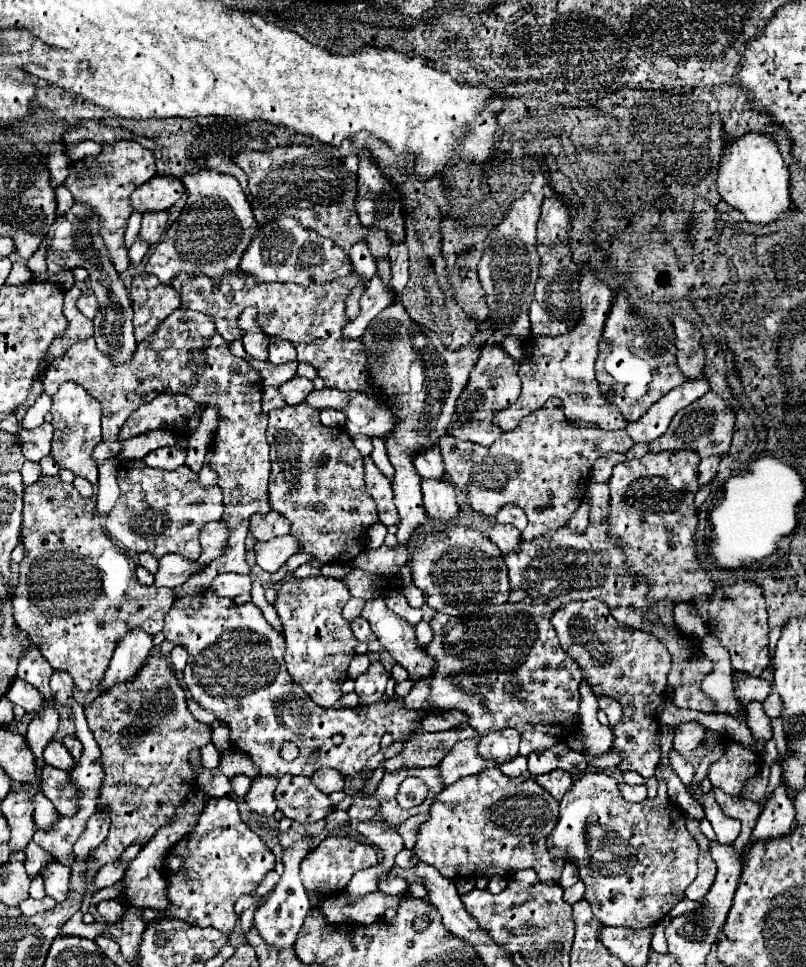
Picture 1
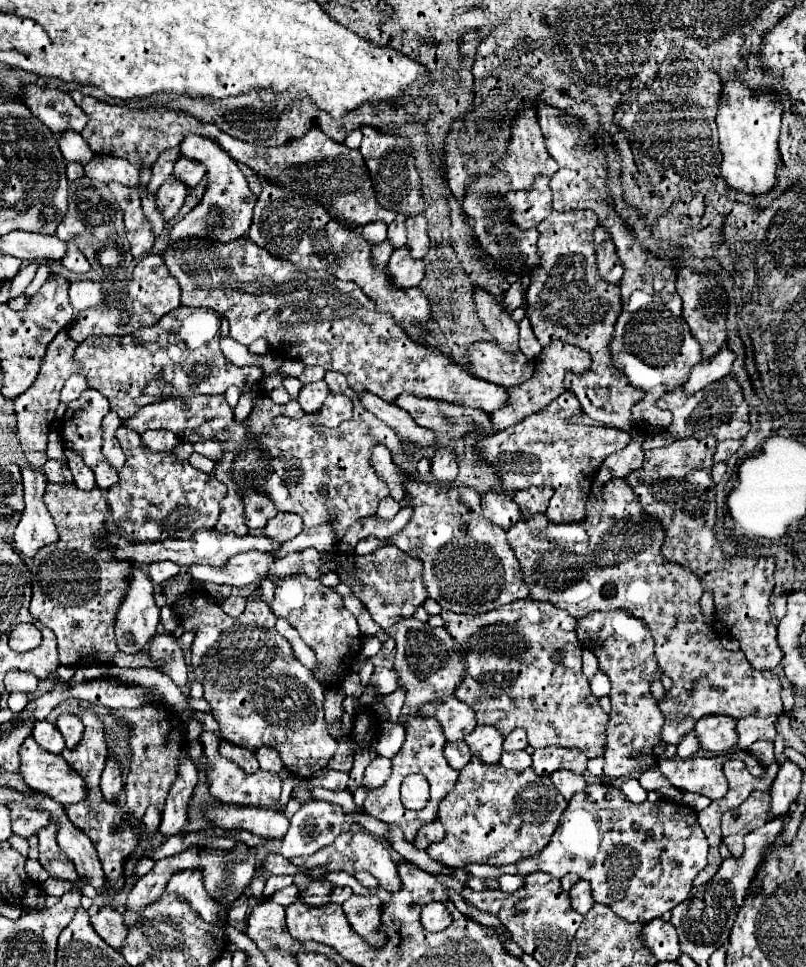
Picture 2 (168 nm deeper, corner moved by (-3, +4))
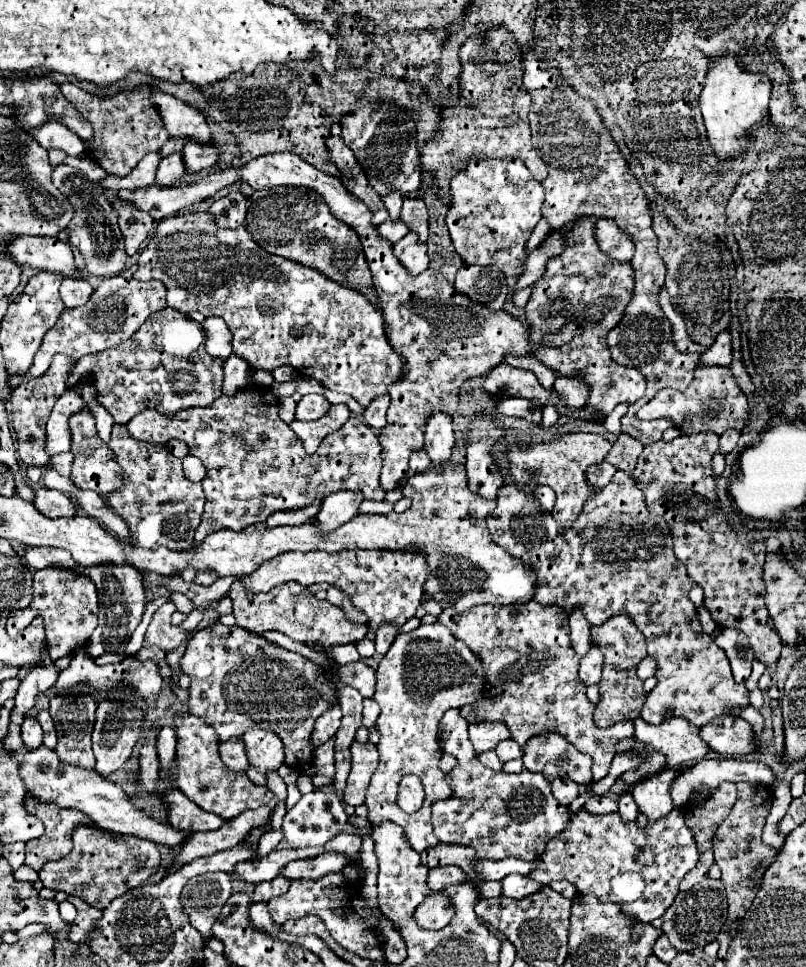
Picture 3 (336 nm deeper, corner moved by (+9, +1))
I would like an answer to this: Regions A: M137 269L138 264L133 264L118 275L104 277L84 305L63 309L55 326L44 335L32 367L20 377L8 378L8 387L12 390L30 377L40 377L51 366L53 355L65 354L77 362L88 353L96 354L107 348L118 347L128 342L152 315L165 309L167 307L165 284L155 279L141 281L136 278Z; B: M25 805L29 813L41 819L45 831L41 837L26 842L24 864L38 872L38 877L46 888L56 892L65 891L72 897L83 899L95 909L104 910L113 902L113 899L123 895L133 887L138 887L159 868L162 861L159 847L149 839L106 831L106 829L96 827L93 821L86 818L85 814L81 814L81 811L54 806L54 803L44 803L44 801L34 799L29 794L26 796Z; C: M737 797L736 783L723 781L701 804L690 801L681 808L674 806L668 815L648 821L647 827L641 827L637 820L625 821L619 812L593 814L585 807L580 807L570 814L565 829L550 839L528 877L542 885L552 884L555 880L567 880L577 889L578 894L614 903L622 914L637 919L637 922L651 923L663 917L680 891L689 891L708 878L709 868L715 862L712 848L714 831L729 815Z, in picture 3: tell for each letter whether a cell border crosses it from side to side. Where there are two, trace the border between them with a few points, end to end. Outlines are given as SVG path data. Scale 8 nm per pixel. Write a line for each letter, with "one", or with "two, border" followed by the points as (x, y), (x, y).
A: one
B: two, border (94, 826), (79, 823), (72, 831), (69, 852), (63, 858), (50, 861), (37, 871)
C: two, border (681, 808), (684, 822), (694, 838), (698, 858), (680, 881), (680, 890)

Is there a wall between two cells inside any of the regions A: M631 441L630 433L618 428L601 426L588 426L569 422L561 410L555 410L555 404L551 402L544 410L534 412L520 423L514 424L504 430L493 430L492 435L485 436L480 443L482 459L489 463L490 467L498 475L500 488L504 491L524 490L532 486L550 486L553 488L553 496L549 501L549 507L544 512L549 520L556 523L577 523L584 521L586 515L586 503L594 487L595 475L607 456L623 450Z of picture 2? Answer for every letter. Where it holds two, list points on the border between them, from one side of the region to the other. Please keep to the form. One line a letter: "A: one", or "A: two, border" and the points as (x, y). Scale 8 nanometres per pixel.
A: one

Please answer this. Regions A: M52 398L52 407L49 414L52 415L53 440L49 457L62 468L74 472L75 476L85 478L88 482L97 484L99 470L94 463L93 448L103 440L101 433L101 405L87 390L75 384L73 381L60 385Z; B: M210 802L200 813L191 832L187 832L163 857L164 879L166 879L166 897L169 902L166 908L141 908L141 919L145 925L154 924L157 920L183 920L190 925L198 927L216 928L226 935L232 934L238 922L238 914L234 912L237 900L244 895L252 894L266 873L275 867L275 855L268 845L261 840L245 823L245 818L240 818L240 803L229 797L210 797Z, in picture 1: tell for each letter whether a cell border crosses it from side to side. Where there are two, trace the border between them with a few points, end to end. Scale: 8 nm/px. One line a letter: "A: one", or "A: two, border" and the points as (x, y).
A: one
B: one

